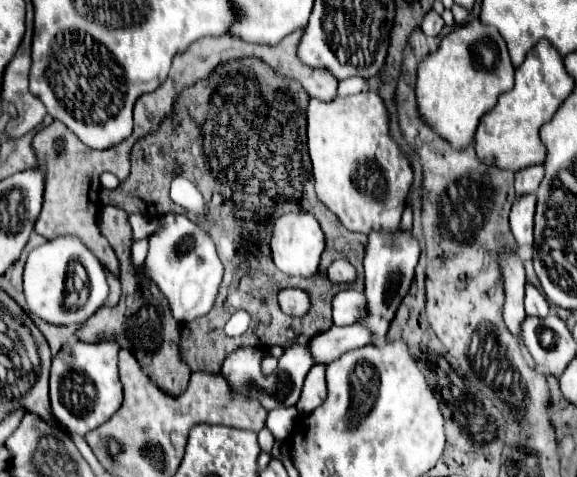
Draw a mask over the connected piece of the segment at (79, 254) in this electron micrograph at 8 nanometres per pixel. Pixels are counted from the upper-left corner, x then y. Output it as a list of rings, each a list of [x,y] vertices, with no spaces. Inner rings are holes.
[[[64,235],[64,237],[56,237],[52,241],[46,241],[44,245],[30,251],[26,267],[24,267],[24,295],[26,295],[26,303],[28,303],[30,311],[34,315],[38,315],[40,319],[44,319],[52,325],[72,325],[72,323],[82,325],[84,321],[88,321],[92,317],[94,311],[98,311],[106,303],[108,281],[106,281],[106,273],[104,273],[100,259],[82,243],[82,239],[78,239],[74,235]],[[70,261],[80,261],[84,265],[86,275],[88,275],[88,289],[90,289],[86,305],[76,311],[64,309],[66,275],[68,275]]]

